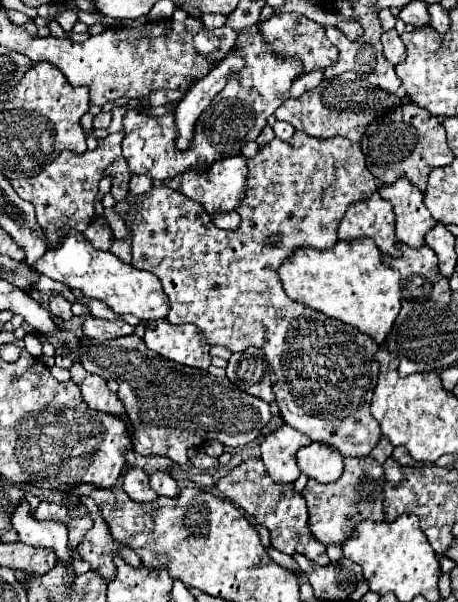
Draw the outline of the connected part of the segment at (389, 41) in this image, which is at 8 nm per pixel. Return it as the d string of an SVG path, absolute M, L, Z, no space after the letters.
M390 29L390 31L384 31L382 33L382 45L384 45L384 53L386 53L386 59L396 65L402 61L402 57L406 57L406 47L400 39L400 35L396 33L396 29Z

